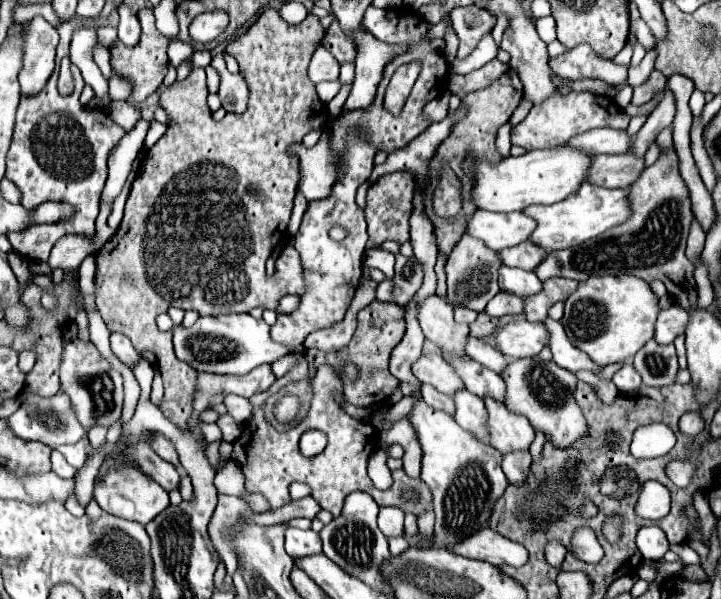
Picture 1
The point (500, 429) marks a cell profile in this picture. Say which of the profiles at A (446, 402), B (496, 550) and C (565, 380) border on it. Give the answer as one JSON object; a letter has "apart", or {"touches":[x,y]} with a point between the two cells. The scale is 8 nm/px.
{"A":"apart","B":"apart","C":{"touches":[520,415]}}

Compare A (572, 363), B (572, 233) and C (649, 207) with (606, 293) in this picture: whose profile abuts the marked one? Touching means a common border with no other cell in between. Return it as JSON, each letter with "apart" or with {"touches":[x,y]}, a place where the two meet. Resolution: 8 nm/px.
{"A":{"touches":[578,348]},"B":"apart","C":{"touches":[616,274]}}

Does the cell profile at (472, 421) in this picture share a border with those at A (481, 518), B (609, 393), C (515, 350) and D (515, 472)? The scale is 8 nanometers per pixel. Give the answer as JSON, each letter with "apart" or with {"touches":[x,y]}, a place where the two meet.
{"A":{"touches":[469,431]},"B":"apart","C":"apart","D":"apart"}

